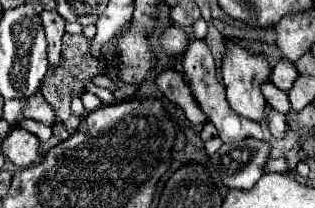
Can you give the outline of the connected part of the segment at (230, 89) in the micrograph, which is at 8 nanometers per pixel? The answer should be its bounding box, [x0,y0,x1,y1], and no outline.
[222,44,268,122]

